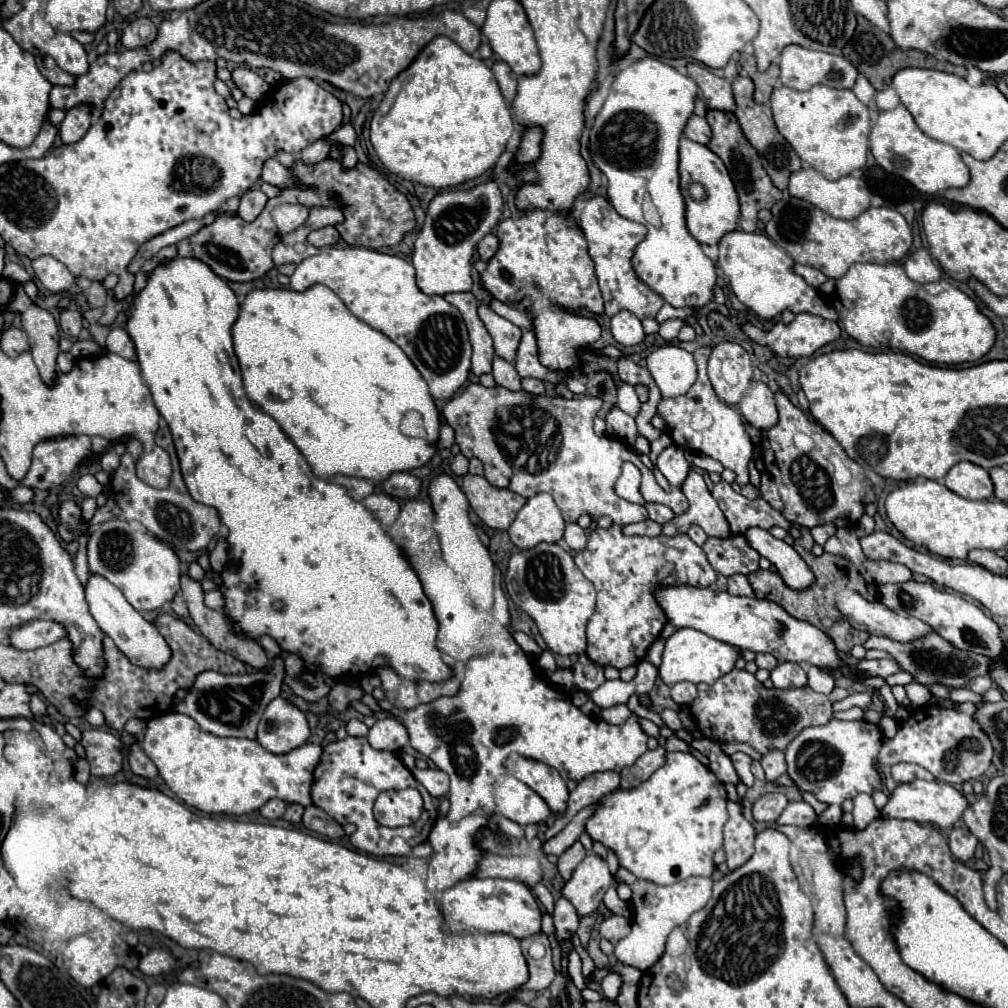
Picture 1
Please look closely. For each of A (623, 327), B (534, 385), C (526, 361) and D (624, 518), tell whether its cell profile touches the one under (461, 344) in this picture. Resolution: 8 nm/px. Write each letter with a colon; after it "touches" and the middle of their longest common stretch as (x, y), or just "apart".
A: apart
B: apart
C: apart
D: touches (456, 392)

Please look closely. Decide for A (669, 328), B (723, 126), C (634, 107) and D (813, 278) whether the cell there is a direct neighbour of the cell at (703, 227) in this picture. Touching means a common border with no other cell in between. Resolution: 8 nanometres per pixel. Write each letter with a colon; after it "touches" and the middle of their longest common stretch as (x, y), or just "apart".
A: apart
B: touches (731, 181)
C: touches (683, 196)
D: apart

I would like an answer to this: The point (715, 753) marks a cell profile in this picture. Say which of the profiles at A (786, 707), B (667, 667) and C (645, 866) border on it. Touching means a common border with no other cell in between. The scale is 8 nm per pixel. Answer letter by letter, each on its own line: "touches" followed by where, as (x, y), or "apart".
A: touches (712, 739)
B: apart
C: touches (714, 773)

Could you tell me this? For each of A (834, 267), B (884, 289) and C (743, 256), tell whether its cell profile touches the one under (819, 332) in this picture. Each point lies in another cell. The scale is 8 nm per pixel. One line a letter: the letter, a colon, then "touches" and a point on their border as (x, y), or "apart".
A: apart
B: touches (840, 326)
C: touches (816, 315)

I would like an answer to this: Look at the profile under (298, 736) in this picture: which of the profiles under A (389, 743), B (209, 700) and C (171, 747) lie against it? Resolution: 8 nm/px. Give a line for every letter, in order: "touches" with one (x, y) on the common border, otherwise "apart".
A: apart
B: touches (263, 714)
C: touches (279, 753)

